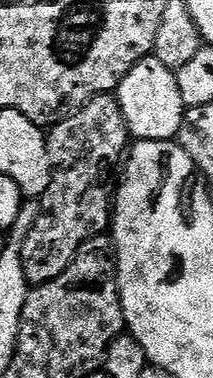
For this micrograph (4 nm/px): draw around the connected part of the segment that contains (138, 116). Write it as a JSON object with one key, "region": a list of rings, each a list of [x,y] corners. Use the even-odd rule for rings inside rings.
{"region":[[[150,56],[133,66],[117,87],[115,97],[126,119],[128,133],[134,139],[167,141],[178,137],[187,107],[178,75],[174,69],[162,65],[159,59]]]}

